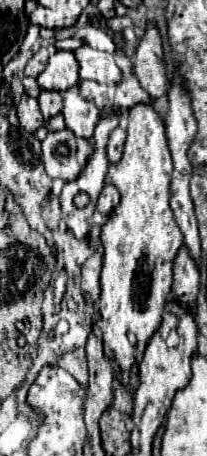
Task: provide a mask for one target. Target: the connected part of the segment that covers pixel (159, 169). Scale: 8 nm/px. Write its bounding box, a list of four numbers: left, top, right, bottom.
[95,104,183,386]

